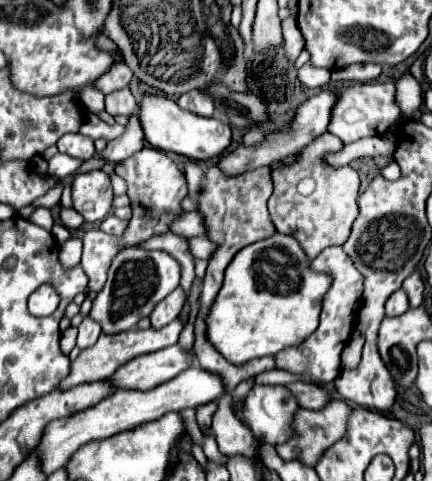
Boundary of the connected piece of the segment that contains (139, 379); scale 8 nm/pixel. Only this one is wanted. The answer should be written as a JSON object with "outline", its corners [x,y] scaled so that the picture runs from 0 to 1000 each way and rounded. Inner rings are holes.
{"outline":[[[405,715],[354,736],[331,736],[326,744],[308,744],[308,753],[289,753],[289,761],[280,761],[262,786],[248,786],[248,794],[271,811],[350,811],[354,802],[368,802],[442,765],[447,748],[451,740],[442,732],[428,732]]]}

